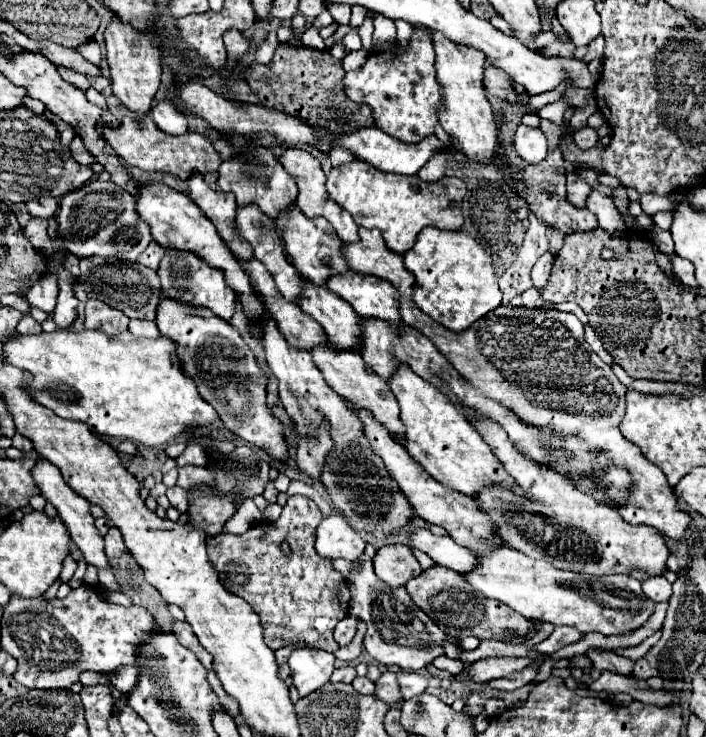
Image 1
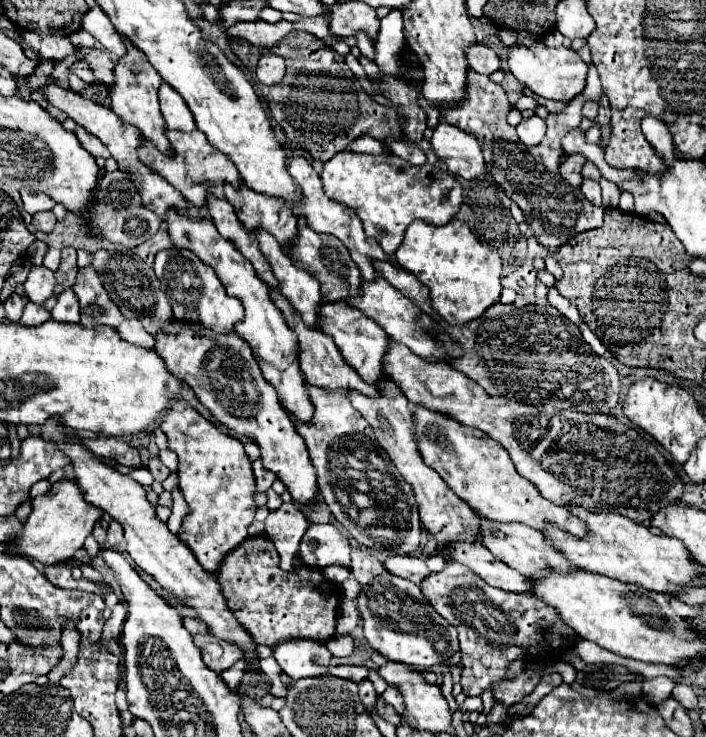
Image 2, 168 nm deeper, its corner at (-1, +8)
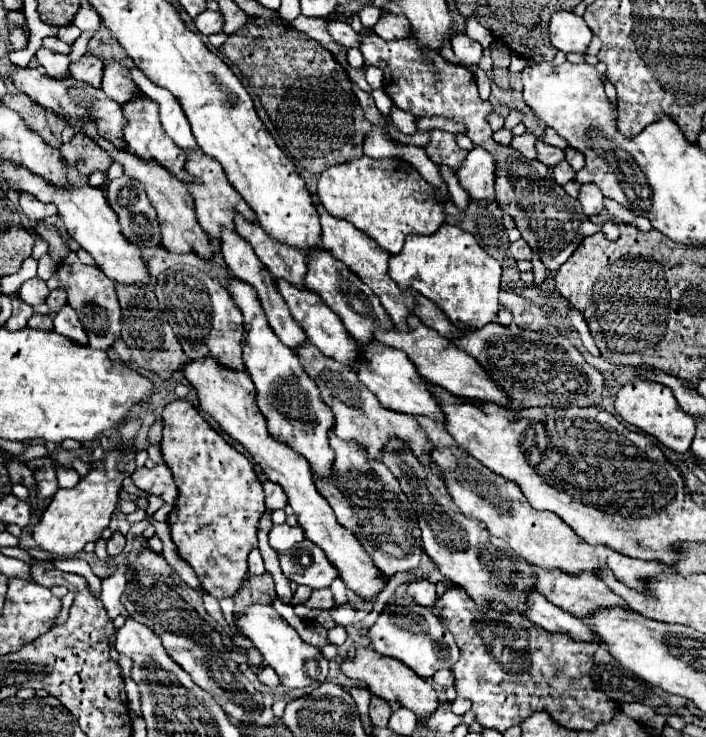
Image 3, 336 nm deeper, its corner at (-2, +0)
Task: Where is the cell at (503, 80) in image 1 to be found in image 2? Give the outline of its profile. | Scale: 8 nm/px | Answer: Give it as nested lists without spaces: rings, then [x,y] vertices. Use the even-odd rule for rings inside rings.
[[[477,44],[475,48],[469,48],[467,62],[469,62],[469,68],[473,68],[475,72],[485,74],[485,76],[491,76],[495,70],[501,68],[501,58],[485,44]]]

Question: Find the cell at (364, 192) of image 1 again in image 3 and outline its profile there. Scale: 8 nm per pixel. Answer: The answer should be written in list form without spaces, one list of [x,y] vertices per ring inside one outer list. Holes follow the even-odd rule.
[[[368,156],[356,158],[352,162],[336,164],[320,174],[318,178],[318,200],[326,208],[328,214],[334,218],[348,220],[354,224],[360,232],[370,236],[378,242],[380,248],[384,248],[388,254],[396,254],[402,250],[404,238],[408,234],[434,234],[440,224],[444,222],[444,206],[436,200],[434,188],[406,162],[388,158],[388,160],[372,160]]]

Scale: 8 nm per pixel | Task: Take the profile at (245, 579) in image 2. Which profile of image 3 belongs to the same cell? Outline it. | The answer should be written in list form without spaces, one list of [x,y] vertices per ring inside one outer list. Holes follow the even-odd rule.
[[[268,572],[262,576],[250,576],[250,582],[244,584],[234,596],[234,612],[242,612],[242,608],[248,608],[252,604],[270,606],[274,598],[274,580]]]

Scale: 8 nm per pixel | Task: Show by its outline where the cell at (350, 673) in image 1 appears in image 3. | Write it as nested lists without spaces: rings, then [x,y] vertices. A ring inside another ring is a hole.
[[[350,688],[348,692],[352,694],[352,698],[354,698],[356,706],[358,706],[360,718],[368,716],[368,700],[370,700],[370,696],[372,696],[372,694],[368,692],[368,688]]]

